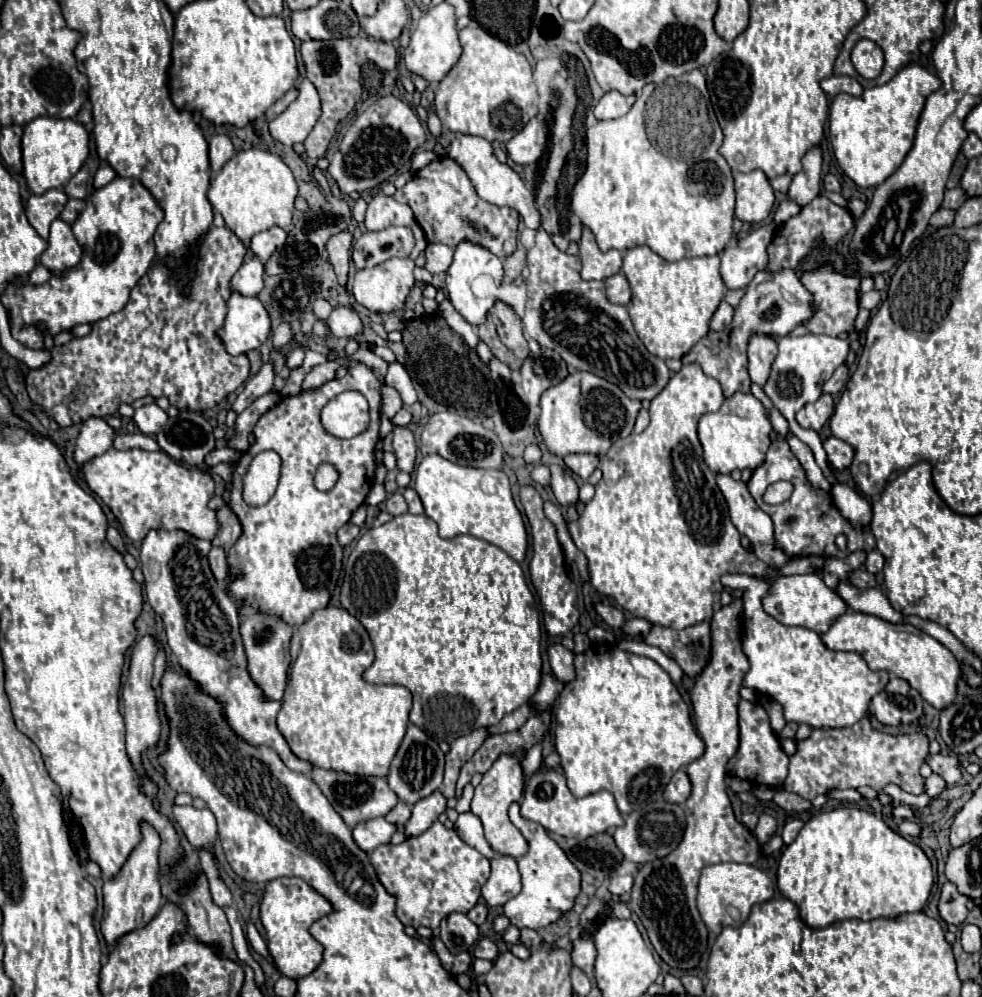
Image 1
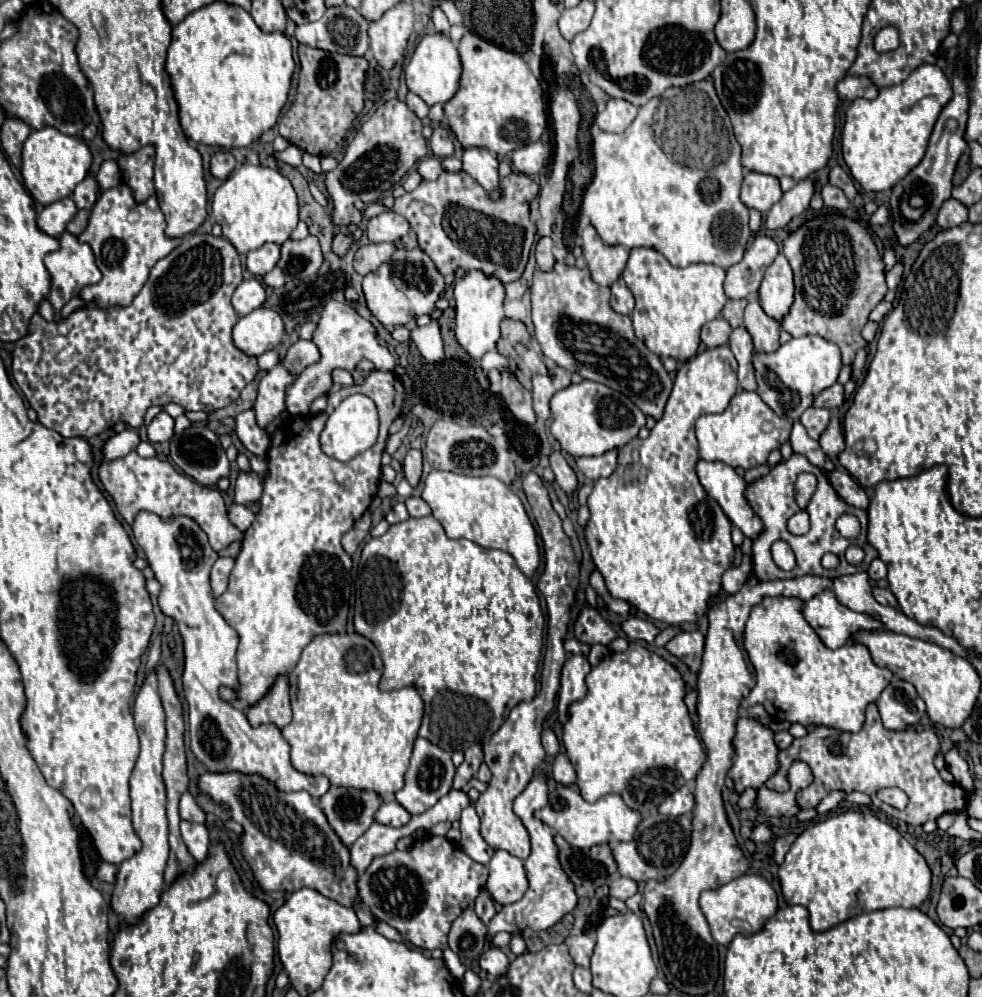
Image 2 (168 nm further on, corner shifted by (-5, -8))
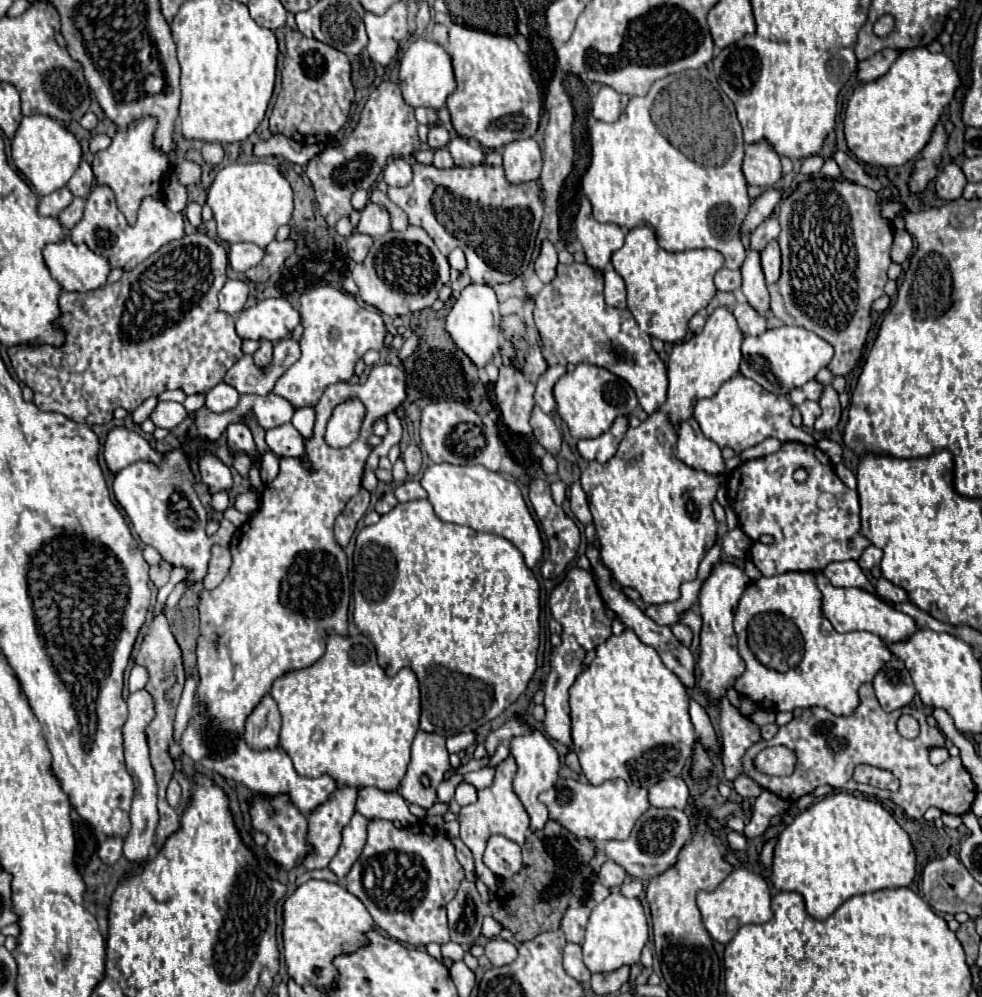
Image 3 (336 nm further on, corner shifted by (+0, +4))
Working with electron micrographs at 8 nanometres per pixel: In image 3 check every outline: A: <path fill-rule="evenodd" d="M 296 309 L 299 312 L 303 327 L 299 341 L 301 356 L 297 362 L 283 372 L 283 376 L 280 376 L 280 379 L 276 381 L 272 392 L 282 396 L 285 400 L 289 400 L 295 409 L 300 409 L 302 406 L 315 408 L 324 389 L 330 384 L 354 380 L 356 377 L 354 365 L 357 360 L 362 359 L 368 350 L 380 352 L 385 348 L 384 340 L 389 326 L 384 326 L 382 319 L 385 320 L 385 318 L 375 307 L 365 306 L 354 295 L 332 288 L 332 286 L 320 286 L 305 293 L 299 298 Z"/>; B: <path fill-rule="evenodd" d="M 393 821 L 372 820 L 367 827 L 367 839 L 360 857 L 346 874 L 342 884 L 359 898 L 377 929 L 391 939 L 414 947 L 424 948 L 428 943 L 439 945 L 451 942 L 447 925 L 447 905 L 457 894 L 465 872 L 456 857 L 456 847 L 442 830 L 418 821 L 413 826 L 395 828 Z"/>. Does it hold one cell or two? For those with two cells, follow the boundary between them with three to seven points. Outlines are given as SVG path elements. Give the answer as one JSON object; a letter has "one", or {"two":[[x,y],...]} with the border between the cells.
{"A":"one","B":"one"}

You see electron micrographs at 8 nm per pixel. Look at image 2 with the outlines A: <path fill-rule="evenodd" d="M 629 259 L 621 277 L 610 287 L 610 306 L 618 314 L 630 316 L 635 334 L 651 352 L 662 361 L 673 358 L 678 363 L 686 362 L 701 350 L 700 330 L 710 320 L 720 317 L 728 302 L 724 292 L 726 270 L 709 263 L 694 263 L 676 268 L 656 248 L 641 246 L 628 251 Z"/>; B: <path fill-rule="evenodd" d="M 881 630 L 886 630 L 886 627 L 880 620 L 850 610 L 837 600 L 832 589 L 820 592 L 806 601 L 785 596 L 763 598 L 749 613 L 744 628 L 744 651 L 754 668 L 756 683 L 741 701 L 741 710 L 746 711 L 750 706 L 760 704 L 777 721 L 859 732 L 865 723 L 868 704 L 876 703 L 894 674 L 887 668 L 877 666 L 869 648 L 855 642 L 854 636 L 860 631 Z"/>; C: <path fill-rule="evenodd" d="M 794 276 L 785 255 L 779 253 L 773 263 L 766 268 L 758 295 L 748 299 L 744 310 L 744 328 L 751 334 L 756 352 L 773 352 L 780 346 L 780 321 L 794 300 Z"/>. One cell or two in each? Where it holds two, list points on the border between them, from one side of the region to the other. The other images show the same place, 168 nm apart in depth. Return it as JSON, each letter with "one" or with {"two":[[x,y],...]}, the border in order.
{"A":{"two":[[621,276],[634,299],[634,306],[630,315]]},"B":{"two":[[804,601],[802,616],[828,647],[835,648],[853,641]]},"C":{"two":[[758,295],[757,297],[762,309],[779,321]]}}

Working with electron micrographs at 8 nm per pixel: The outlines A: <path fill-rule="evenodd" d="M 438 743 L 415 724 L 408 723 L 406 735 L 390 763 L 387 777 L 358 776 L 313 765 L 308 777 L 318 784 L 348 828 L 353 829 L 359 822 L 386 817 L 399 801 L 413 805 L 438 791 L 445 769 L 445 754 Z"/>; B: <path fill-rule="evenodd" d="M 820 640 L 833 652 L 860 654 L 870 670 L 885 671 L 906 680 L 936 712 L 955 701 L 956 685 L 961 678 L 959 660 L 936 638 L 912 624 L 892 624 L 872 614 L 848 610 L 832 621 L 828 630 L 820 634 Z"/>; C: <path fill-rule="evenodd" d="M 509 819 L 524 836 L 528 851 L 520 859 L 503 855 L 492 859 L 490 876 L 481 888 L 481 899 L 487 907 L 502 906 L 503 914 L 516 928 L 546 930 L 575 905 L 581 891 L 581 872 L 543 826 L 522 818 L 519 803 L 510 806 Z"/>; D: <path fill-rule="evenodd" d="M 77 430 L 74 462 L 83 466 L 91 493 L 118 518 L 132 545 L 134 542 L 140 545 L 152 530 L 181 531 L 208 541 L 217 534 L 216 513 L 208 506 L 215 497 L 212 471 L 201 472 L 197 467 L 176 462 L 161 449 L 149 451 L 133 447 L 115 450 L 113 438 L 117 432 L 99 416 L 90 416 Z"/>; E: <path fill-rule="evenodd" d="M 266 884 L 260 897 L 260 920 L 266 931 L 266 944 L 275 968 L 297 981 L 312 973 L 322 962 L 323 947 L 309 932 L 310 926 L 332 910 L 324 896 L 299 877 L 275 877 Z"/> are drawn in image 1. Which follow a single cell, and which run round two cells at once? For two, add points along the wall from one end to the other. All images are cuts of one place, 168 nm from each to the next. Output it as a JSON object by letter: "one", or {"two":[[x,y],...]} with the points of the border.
{"A":{"two":[[387,777],[387,785],[399,800]]},"B":"one","C":{"two":[[517,859],[516,865],[520,876],[520,888],[517,894],[503,907]]},"D":{"two":[[112,447],[102,453],[97,453],[83,466]]},"E":"one"}

